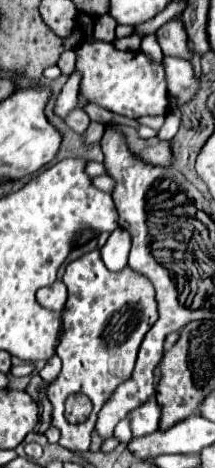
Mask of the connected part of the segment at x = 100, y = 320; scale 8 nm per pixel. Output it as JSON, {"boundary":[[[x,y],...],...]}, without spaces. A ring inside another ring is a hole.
{"boundary":[[[99,250],[69,262],[63,274],[63,284],[69,292],[63,310],[63,336],[57,348],[63,370],[47,388],[47,398],[53,406],[51,426],[61,432],[59,444],[73,452],[87,452],[97,412],[109,400],[113,390],[131,376],[141,340],[157,320],[157,302],[155,290],[145,276],[135,274],[129,268],[121,272],[107,270]],[[75,392],[89,396],[93,402],[93,410],[83,424],[69,424],[63,416],[65,398]]]}

